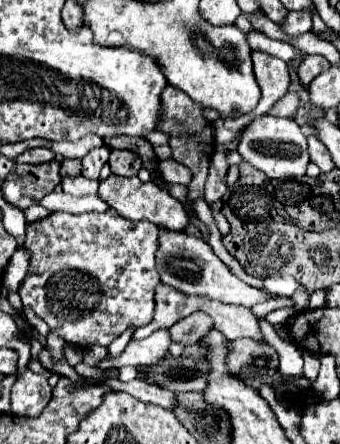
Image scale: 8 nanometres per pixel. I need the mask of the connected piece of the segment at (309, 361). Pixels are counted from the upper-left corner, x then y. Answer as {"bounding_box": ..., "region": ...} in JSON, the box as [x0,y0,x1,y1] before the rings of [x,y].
{"bounding_box":[303,351,319,382],"region":[[[303,351],[303,360],[303,374],[313,382],[317,378],[317,374],[319,374],[319,357],[312,352]]]}

